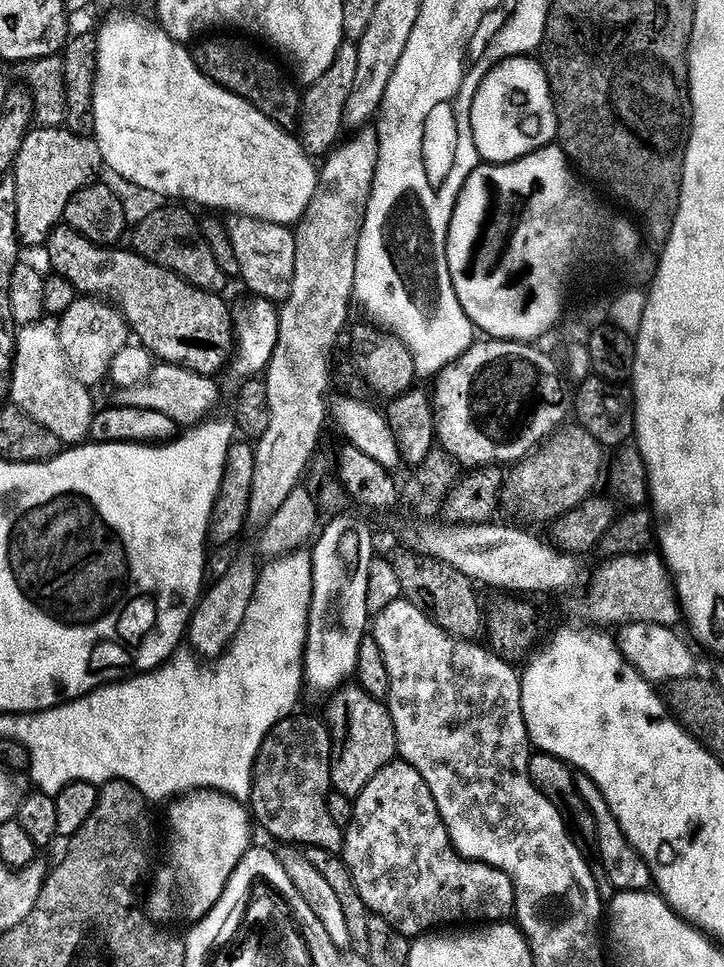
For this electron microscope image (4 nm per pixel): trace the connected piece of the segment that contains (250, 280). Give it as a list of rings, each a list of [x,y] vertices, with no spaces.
[[[236,216],[228,228],[230,242],[240,262],[240,270],[253,295],[273,302],[282,302],[292,291],[297,266],[297,235],[289,226],[266,222],[253,216]]]

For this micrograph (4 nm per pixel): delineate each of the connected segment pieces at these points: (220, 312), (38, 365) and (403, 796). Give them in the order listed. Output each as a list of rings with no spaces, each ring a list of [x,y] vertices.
[[[65,224],[52,232],[46,245],[50,260],[56,266],[55,271],[71,282],[77,293],[102,298],[112,296],[119,300],[122,304],[120,310],[126,321],[132,325],[133,333],[153,357],[164,364],[175,364],[204,376],[215,377],[216,372],[227,363],[229,365],[233,359],[234,354],[228,348],[236,348],[235,317],[231,306],[229,308],[221,295],[192,285],[178,273],[156,265],[133,250],[126,252],[122,249],[118,246],[95,244]]]
[[[37,322],[23,325],[16,338],[15,364],[10,377],[10,393],[19,411],[34,418],[47,432],[53,432],[61,445],[79,446],[89,439],[92,420],[98,413],[92,405],[90,388],[76,377],[68,365],[59,331]]]
[[[381,772],[374,774],[374,778],[370,778],[368,785],[363,788],[359,796],[355,797],[354,807],[360,812],[360,824],[358,824],[360,826],[360,884],[356,889],[362,898],[365,909],[371,915],[380,916],[386,922],[390,922],[390,926],[394,926],[400,933],[409,938],[427,936],[441,926],[460,926],[463,925],[460,924],[463,920],[504,922],[511,917],[508,915],[511,914],[512,908],[514,912],[517,907],[515,887],[508,886],[508,889],[504,892],[506,877],[500,869],[492,868],[489,864],[478,864],[474,860],[465,860],[457,852],[456,847],[452,845],[451,838],[448,837],[448,827],[444,825],[443,818],[436,811],[436,800],[432,797],[432,792],[428,789],[428,783],[422,778],[422,774],[417,776],[383,776]]]

